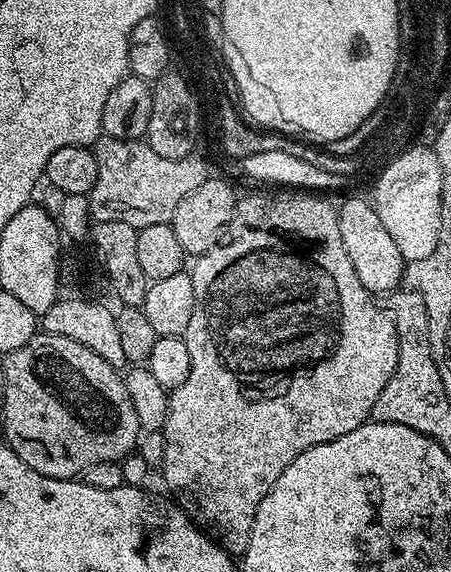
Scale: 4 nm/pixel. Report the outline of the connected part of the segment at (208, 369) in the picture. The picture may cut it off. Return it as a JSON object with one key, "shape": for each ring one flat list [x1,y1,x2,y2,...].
{"shape":[[278,193,282,194,246,194,243,198,241,195,235,201,234,215,222,231,220,241,208,248,208,252,193,259,194,267,189,273,192,276,192,288,196,288,196,304,192,308,192,320,188,320,184,335,192,368,188,372,188,380,184,380,180,388,169,391,168,416,161,428,164,450,160,472,170,489,169,497,189,518,194,519,195,526,203,534,232,556,240,556,248,548,252,524,256,520,256,508,260,508,260,500,264,500,276,480,280,480,280,472,284,472,284,468,288,468,288,464,292,464,300,452,328,440,336,440,363,426,370,418,380,392,384,392,384,384,388,384,392,372,396,372,398,359,398,337,394,321,376,301,375,295,369,294,356,277,356,268,352,268,352,260,348,260,348,252,344,252,344,240,340,240,338,214,331,214,330,207,323,206,317,199,317,193]]}

